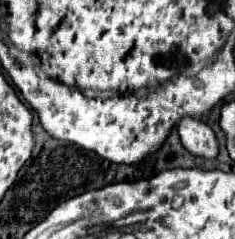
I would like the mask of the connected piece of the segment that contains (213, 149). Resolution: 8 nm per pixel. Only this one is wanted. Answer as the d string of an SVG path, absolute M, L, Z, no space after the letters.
M183 118L179 122L177 130L179 130L179 136L181 136L181 144L193 156L211 158L211 160L217 158L219 144L217 144L215 132L205 122L193 120L193 118Z

